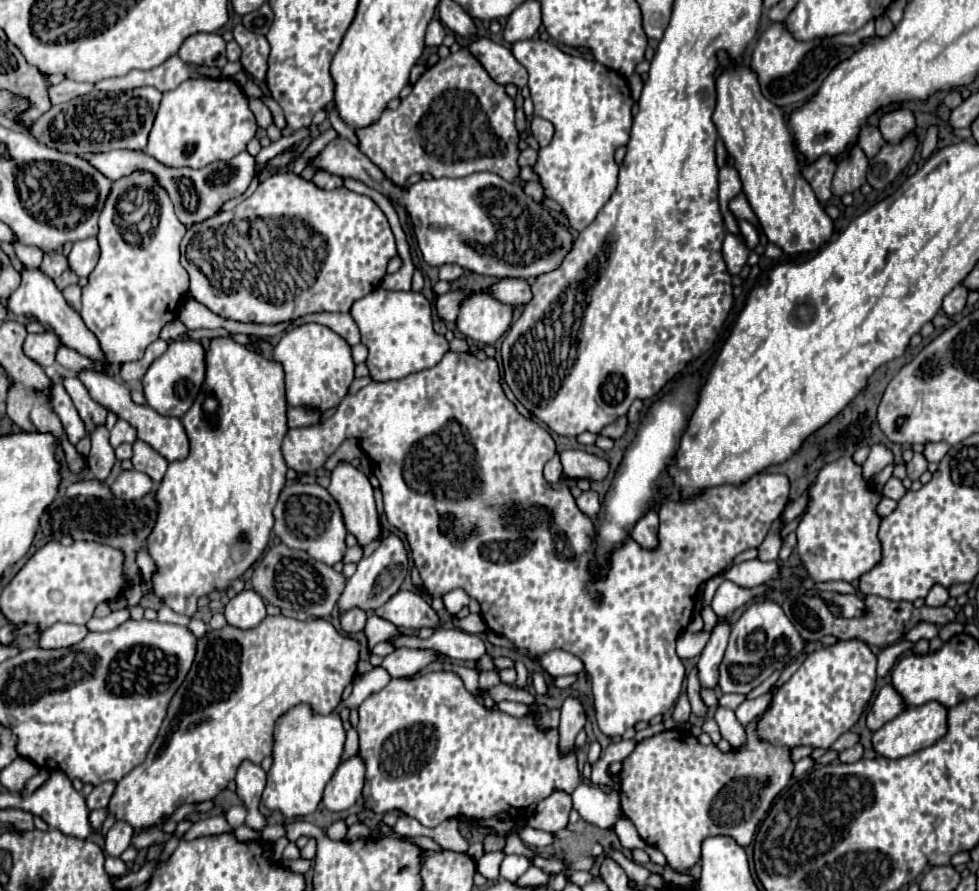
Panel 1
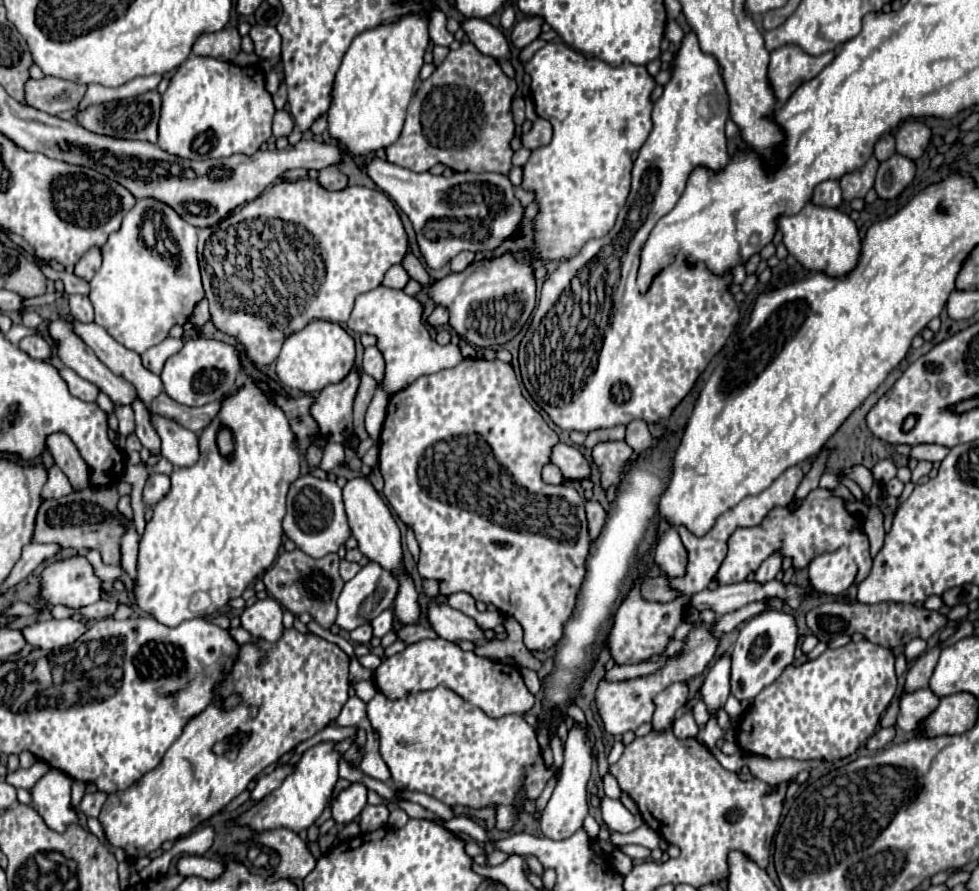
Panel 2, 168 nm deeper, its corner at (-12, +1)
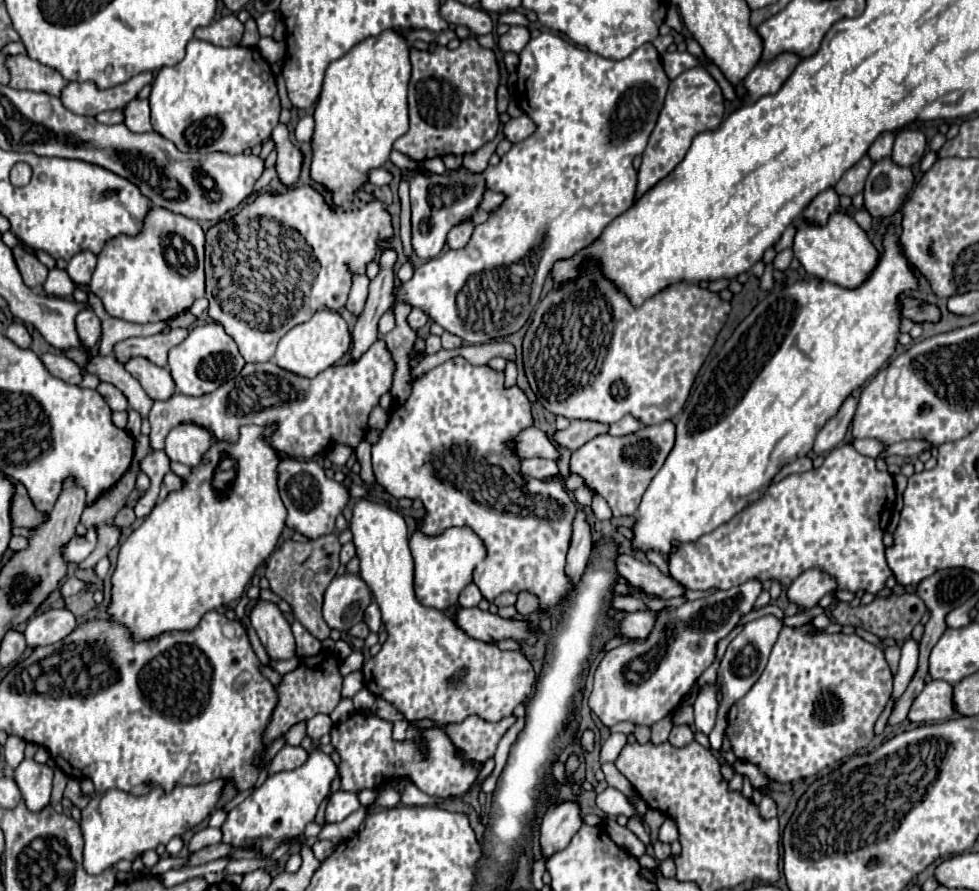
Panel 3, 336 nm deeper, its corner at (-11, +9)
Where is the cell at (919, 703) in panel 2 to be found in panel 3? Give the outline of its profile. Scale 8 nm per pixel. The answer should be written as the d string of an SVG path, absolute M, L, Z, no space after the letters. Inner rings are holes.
M929 681L925 689L915 697L909 721L913 723L937 723L955 715L953 687L945 681Z

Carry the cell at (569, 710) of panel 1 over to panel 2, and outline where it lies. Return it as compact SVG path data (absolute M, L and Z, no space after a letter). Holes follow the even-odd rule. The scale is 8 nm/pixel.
M574 725L572 731L568 733L568 741L566 741L566 749L564 749L564 765L562 765L562 771L558 777L558 785L556 785L546 809L540 815L540 827L548 839L560 841L560 839L570 837L574 831L578 831L582 827L582 821L588 815L586 783L590 779L590 767L592 767L592 755L590 755L592 745L594 745L592 733L586 733L586 729Z

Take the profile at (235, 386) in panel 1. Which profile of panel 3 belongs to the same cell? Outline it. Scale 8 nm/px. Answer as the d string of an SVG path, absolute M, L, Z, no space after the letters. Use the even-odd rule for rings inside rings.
M277 423L263 425L263 427L259 427L259 425L243 425L239 429L237 441L217 441L217 439L213 439L213 443L211 443L209 451L205 453L205 457L201 459L201 463L191 469L189 477L183 477L183 487L173 491L173 493L169 493L161 503L157 503L153 507L151 515L121 545L117 567L115 567L115 573L113 573L113 599L111 599L109 613L111 613L111 617L115 621L125 623L133 631L137 641L157 637L157 635L161 635L165 631L193 629L207 611L239 599L241 593L245 591L249 579L253 577L253 571L273 553L273 549L275 549L275 545L279 541L279 535L281 535L281 531L285 527L285 517L287 517L287 511L285 511L285 505L283 505L283 501L279 497L279 487L277 487L277 477L279 477L277 465L281 463L281 457L279 457L279 453L271 445L271 435L275 431L277 431Z

